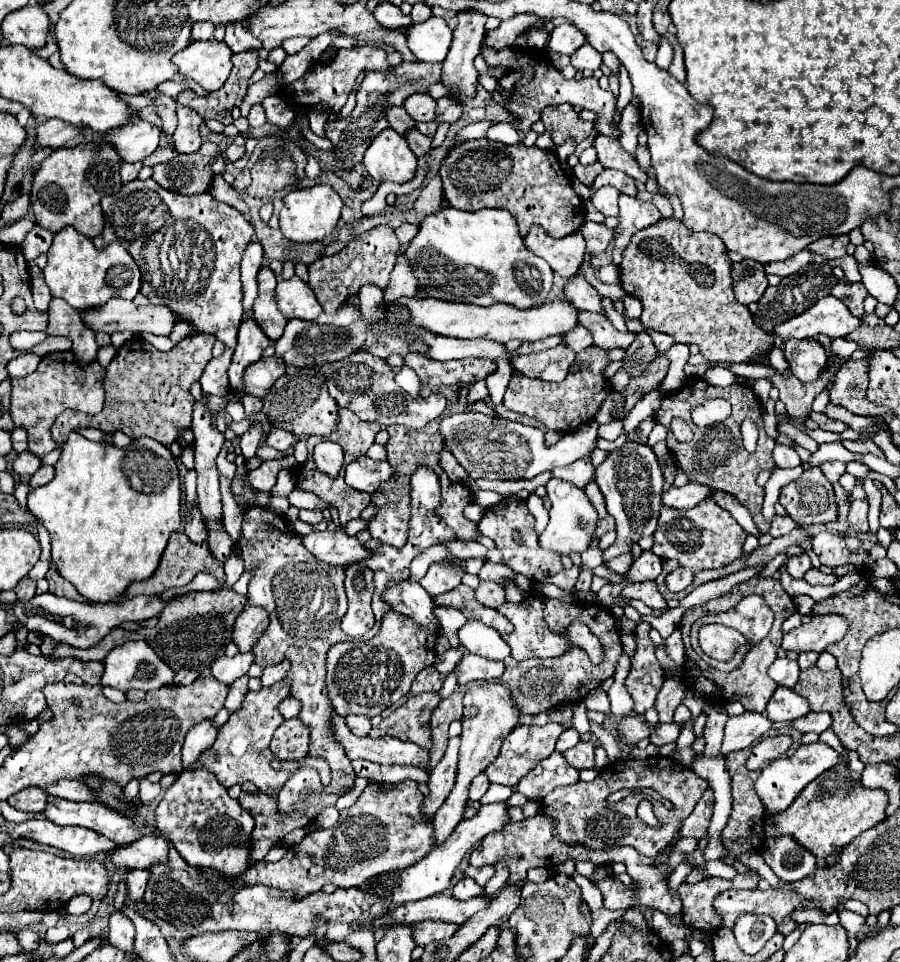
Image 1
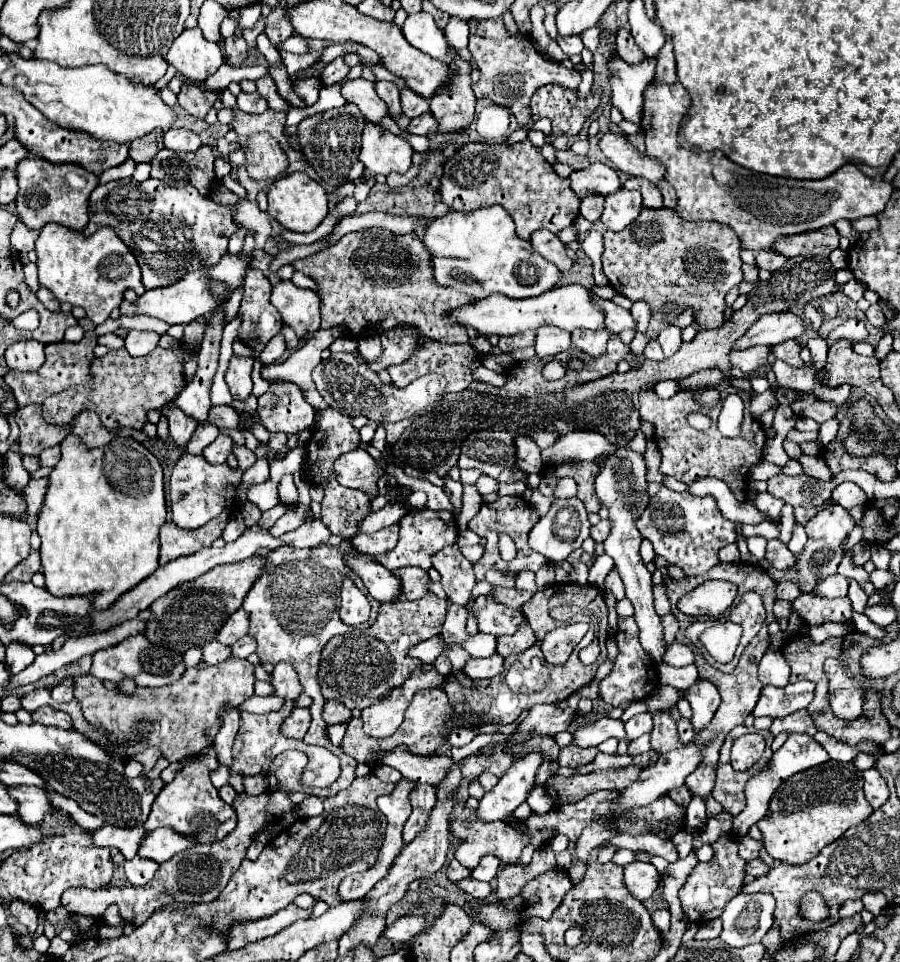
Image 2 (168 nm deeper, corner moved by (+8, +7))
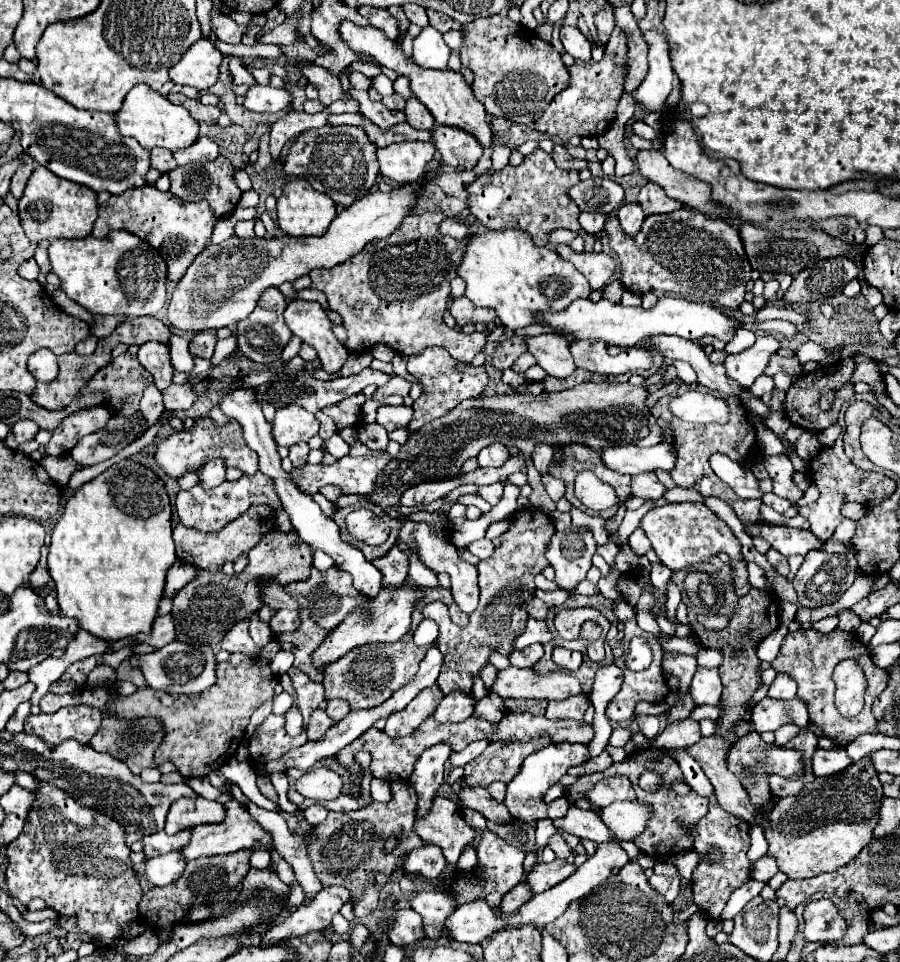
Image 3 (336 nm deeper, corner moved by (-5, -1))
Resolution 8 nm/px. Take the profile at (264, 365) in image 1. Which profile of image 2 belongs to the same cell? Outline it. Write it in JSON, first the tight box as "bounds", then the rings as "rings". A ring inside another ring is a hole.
{"bounds":[259,334,285,366],"rings":[[[277,334],[275,338],[271,338],[271,342],[267,342],[263,352],[259,354],[259,362],[269,366],[275,360],[279,360],[283,354],[285,354],[285,340],[283,340],[283,334]]]}

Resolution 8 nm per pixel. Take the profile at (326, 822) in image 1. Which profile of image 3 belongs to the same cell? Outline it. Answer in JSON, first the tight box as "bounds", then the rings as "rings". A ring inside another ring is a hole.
{"bounds":[304,804,328,826],"rings":[[[314,804],[314,806],[310,806],[310,808],[304,810],[304,816],[306,816],[306,820],[308,820],[312,826],[318,826],[320,822],[326,820],[328,810],[326,810],[324,806],[320,806],[320,804]]]}

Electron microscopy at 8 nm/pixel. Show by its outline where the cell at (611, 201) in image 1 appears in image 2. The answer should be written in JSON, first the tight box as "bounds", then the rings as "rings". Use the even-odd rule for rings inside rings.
{"bounds":[579,194,605,222],"rings":[[[591,194],[591,196],[581,200],[579,214],[591,222],[597,222],[603,214],[603,202],[605,202],[605,198],[601,194]]]}

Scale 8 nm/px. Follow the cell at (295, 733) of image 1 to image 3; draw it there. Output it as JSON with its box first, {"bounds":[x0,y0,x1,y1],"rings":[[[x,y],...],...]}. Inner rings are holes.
{"bounds":[306,710,334,740],"rings":[[[316,710],[316,712],[312,712],[310,722],[308,722],[308,728],[306,728],[308,738],[310,738],[310,740],[318,740],[318,738],[322,738],[324,732],[326,732],[332,724],[334,724],[332,718],[328,718],[328,714],[326,714],[324,710]]]}

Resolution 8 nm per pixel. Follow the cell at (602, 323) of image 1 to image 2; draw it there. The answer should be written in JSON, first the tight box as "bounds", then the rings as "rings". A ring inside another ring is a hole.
{"bounds":[573,328,611,356],"rings":[[[607,328],[603,330],[573,330],[573,346],[587,352],[589,356],[599,356],[605,352],[605,344],[609,340],[611,332]]]}

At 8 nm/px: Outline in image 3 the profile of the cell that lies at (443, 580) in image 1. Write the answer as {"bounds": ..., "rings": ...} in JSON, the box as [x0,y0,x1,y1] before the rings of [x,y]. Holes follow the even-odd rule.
{"bounds":[312,586,424,670],"rings":[[[408,586],[382,588],[380,594],[374,600],[370,600],[370,604],[364,610],[352,610],[352,614],[348,614],[348,618],[344,618],[344,622],[340,622],[340,626],[336,626],[336,630],[332,630],[328,638],[324,638],[324,642],[312,654],[312,666],[316,670],[324,670],[328,664],[340,660],[344,654],[348,654],[358,646],[378,644],[378,642],[396,642],[400,636],[408,632],[414,604],[422,596],[424,594],[420,590],[412,590]]]}

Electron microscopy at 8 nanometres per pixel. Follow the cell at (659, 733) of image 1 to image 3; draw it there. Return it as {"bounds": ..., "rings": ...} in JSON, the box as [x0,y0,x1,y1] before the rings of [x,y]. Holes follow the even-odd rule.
{"bounds":[634,714,660,738],"rings":[[[640,714],[640,716],[634,716],[638,726],[640,726],[640,732],[646,736],[646,738],[656,738],[658,732],[660,732],[660,726],[658,726],[658,718],[656,716],[646,716],[646,714]]]}

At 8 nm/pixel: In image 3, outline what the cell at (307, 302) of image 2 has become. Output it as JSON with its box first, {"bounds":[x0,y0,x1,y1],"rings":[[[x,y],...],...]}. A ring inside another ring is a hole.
{"bounds":[284,302,348,374],"rings":[[[290,302],[284,310],[284,320],[294,336],[316,348],[322,368],[328,374],[334,374],[342,368],[348,358],[348,350],[336,340],[328,314],[318,302]]]}

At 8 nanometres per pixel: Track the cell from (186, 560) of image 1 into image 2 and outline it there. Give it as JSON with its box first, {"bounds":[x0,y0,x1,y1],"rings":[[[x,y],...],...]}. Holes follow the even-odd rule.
{"bounds":[159,510,231,566],"rings":[[[225,510],[219,518],[207,522],[207,526],[201,526],[199,530],[183,530],[179,526],[175,526],[173,522],[167,522],[161,528],[161,556],[159,556],[159,566],[165,566],[167,562],[179,558],[179,556],[187,556],[187,554],[195,554],[201,548],[207,548],[213,544],[213,540],[217,540],[229,520],[231,510]]]}

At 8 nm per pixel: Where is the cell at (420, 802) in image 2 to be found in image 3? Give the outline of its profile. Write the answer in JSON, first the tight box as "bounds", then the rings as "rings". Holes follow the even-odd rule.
{"bounds":[404,844,446,878],"rings":[[[426,844],[424,848],[412,850],[406,856],[406,864],[404,864],[404,872],[422,872],[426,878],[436,878],[436,874],[440,874],[440,870],[444,870],[446,866],[446,858],[442,854],[440,848]]]}

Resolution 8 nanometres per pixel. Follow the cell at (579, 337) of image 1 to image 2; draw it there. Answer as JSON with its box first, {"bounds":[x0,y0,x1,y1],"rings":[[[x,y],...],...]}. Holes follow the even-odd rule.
{"bounds":[535,326,571,358],"rings":[[[543,326],[537,330],[537,340],[535,340],[535,350],[539,358],[545,356],[555,356],[571,346],[571,332],[559,330],[555,326]]]}

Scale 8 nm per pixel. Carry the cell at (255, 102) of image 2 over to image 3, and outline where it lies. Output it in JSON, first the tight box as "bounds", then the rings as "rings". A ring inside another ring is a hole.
{"bounds":[244,84,292,112],"rings":[[[254,84],[250,86],[244,106],[252,112],[282,112],[288,106],[292,106],[292,96],[282,90],[282,88],[272,88],[272,86],[262,86]]]}

